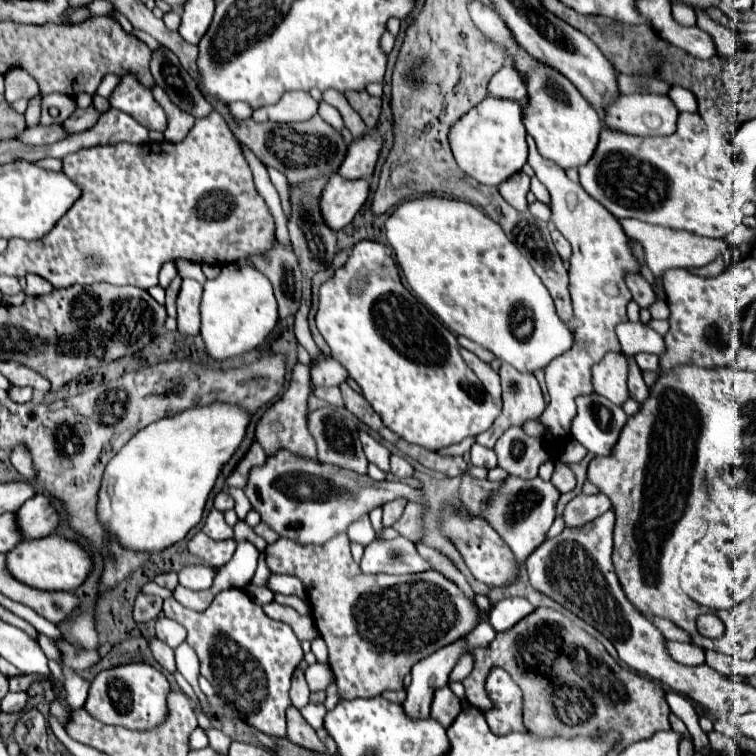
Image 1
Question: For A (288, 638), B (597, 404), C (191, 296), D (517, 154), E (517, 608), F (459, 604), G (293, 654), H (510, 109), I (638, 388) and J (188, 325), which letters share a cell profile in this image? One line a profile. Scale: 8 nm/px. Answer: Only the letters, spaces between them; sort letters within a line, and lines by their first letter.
A G
B
C J
D H
E
F
I

